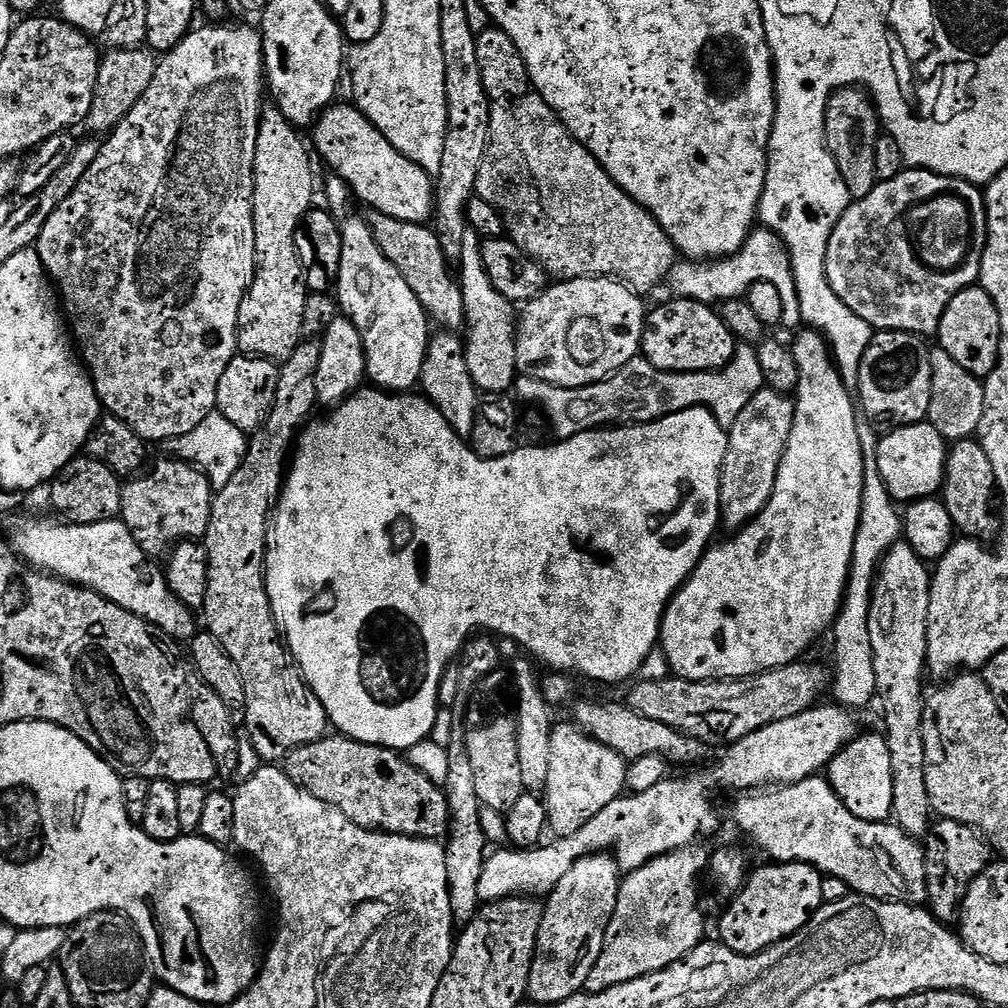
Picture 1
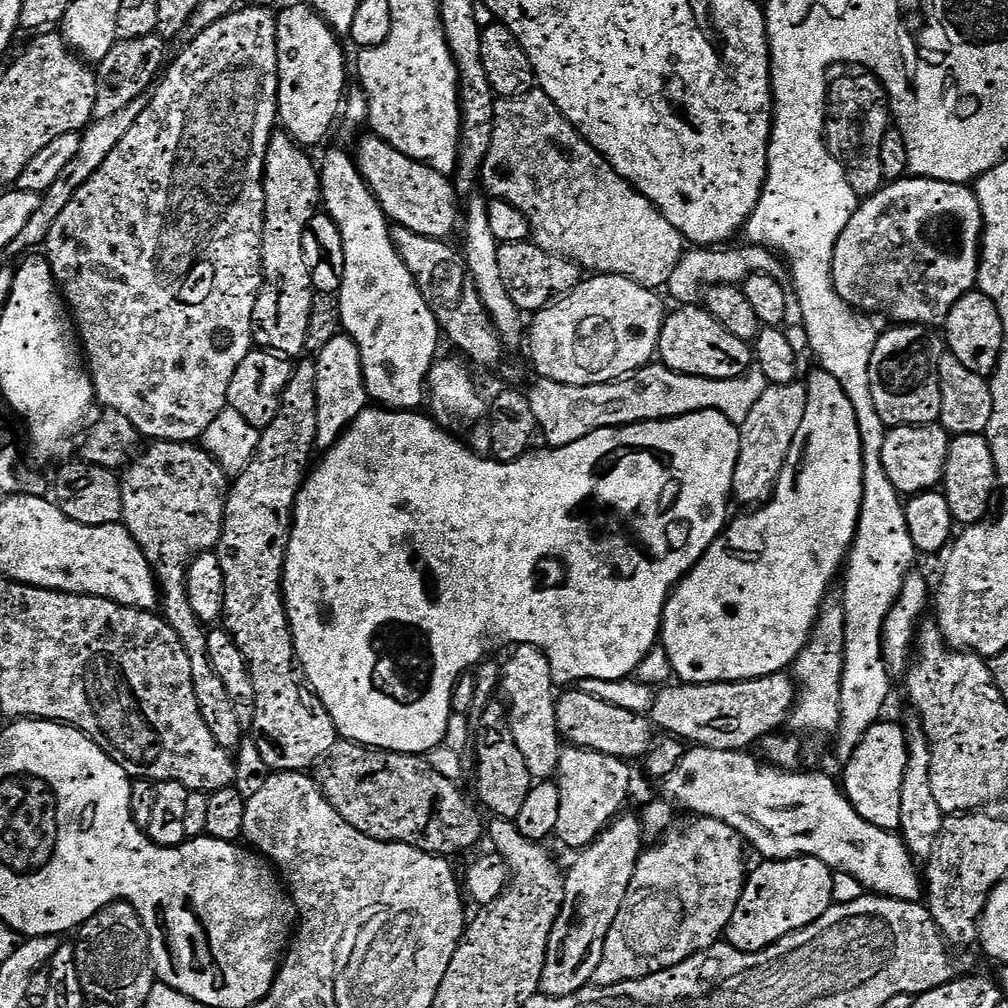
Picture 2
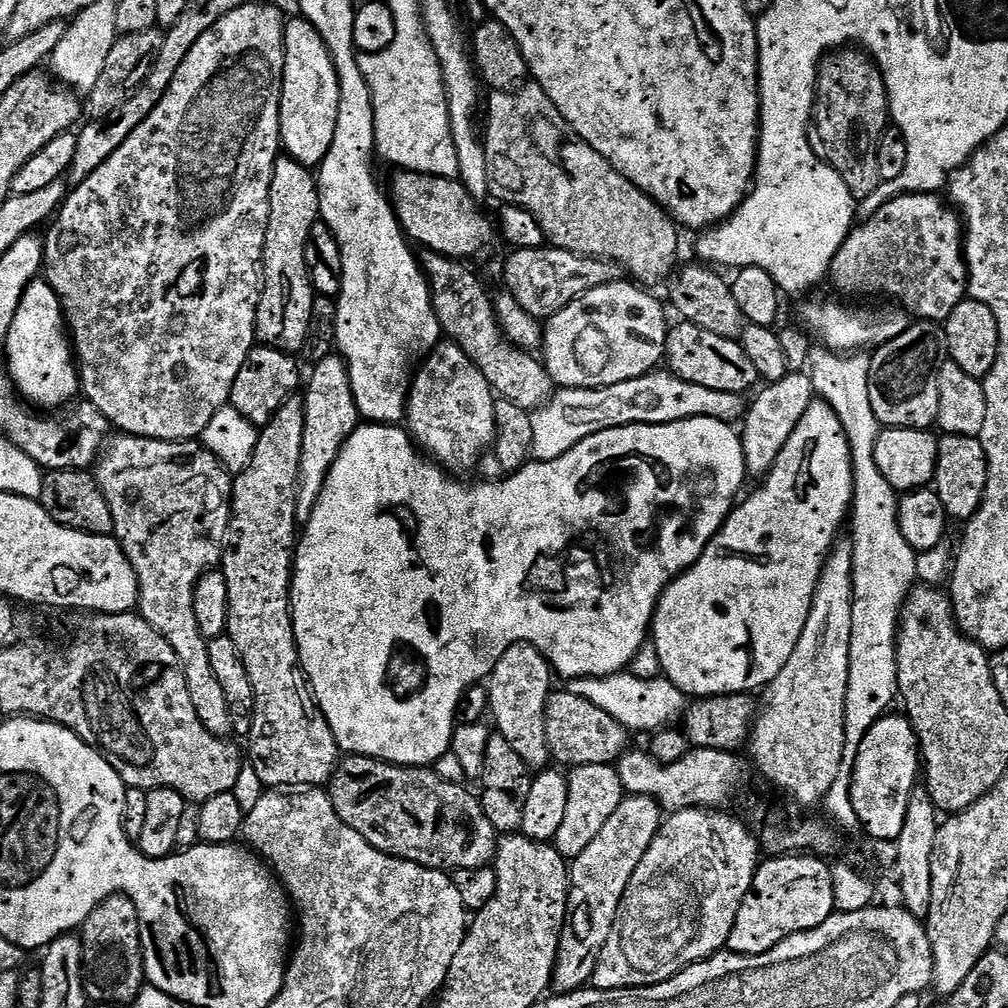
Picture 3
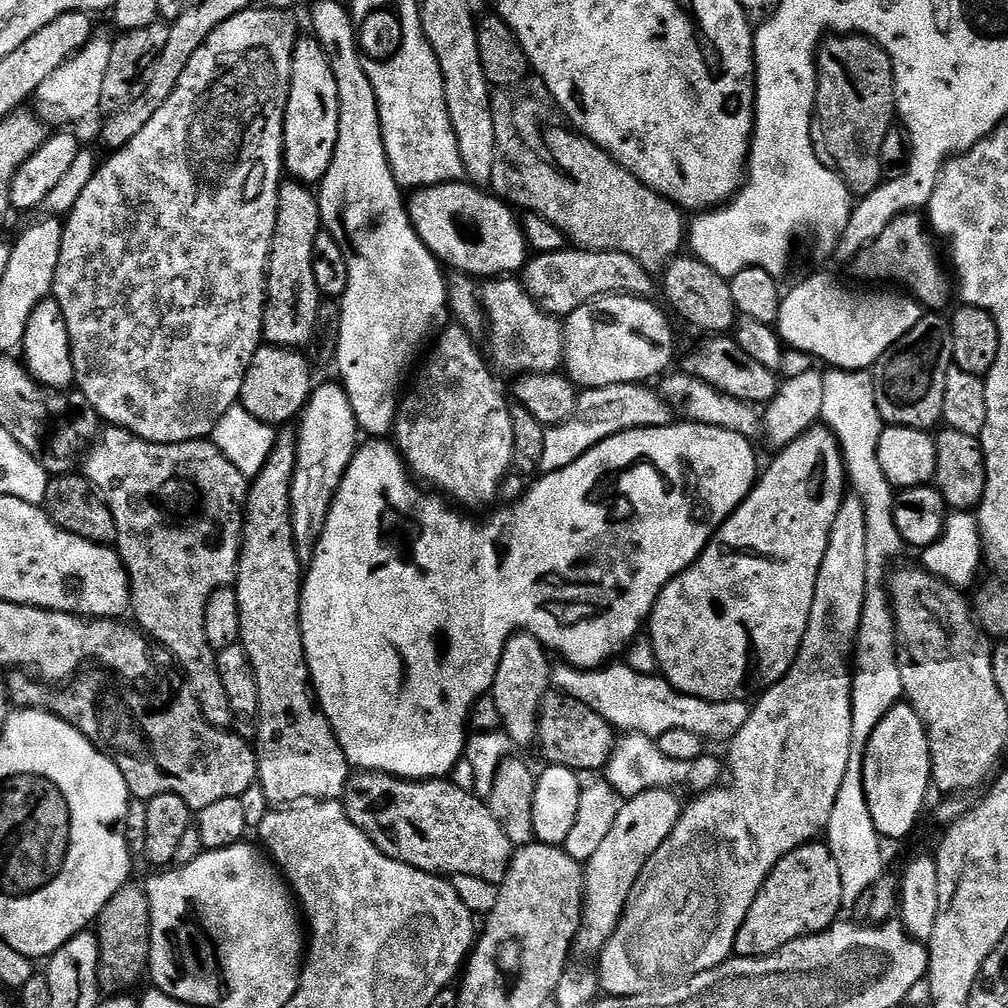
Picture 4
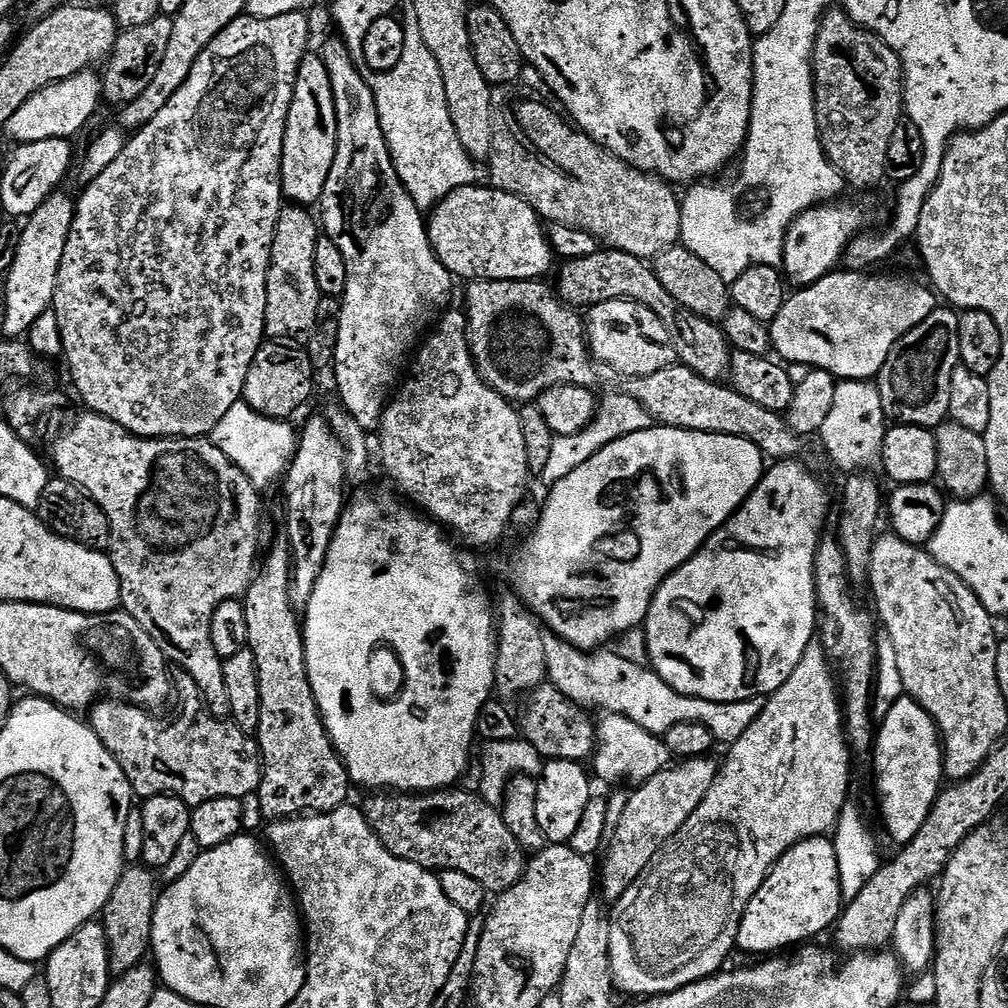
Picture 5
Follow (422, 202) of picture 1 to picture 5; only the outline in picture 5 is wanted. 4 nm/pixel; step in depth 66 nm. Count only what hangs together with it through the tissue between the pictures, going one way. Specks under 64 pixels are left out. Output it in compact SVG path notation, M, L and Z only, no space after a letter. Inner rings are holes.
M479 183L467 184L464 188L453 188L443 196L426 220L428 240L437 258L446 266L453 277L473 280L540 280L552 268L554 253L548 244L542 217L522 199L512 192L504 192L495 186L480 188Z

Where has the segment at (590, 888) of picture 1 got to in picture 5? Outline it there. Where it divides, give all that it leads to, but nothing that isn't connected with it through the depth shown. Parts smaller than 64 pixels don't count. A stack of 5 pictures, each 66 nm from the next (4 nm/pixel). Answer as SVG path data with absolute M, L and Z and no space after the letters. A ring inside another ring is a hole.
M697 756L694 760L681 760L680 768L665 767L664 771L654 774L645 784L639 785L629 795L626 810L618 826L611 829L610 839L603 853L604 865L598 868L598 884L604 887L603 899L615 902L624 896L625 890L635 884L636 879L647 870L652 859L660 849L671 840L674 834L690 818L710 790L718 775L717 761L708 756Z

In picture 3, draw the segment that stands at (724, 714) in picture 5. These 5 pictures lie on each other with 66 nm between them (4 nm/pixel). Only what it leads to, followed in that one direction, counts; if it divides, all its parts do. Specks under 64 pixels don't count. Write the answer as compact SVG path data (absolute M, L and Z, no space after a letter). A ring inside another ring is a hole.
M631 672L616 673L610 676L584 677L567 683L566 690L579 697L586 698L600 710L605 710L620 725L630 732L656 732L676 721L684 714L688 698L667 678L654 680L640 679Z

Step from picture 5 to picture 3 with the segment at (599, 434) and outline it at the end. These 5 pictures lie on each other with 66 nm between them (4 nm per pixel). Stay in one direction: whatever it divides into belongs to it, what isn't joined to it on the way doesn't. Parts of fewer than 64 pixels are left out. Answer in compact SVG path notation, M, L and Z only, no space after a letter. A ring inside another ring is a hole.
M653 370L642 377L601 388L561 388L552 399L532 412L534 442L531 459L536 462L562 458L578 442L607 428L627 424L669 424L695 416L713 416L736 422L746 411L746 400L735 392L719 392L680 380L667 371Z

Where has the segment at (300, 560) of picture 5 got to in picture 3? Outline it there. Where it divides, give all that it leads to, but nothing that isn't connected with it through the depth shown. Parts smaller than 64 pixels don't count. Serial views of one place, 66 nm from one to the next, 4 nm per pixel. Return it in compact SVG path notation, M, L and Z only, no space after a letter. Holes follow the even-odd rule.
M331 354L314 364L312 377L307 377L308 393L303 393L306 430L302 438L302 462L300 463L300 490L296 494L297 521L307 522L318 500L318 494L328 477L330 466L338 458L346 438L361 423L360 411L356 408L354 394L348 377L348 367L339 354Z

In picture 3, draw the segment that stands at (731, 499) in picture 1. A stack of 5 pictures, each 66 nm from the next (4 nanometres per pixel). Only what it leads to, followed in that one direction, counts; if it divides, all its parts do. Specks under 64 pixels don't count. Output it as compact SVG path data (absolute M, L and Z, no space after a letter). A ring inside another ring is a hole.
M803 371L789 372L786 378L782 378L782 382L761 387L755 396L756 401L747 405L742 417L744 428L740 432L740 441L747 475L763 478L774 466L778 454L782 454L782 446L786 446L790 434L794 434L798 422L802 422L802 414L806 414L808 407L814 403L811 375Z

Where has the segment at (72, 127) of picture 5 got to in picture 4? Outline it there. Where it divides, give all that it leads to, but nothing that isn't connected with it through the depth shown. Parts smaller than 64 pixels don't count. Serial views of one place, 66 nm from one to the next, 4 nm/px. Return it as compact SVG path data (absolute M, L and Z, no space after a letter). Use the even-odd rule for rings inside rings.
M93 35L80 51L75 52L61 68L54 70L54 74L50 74L50 78L46 78L42 86L38 86L35 111L52 126L72 126L68 124L86 119L92 111L95 113L100 106L102 81L106 78L106 65L110 63L111 49L112 40L109 37Z

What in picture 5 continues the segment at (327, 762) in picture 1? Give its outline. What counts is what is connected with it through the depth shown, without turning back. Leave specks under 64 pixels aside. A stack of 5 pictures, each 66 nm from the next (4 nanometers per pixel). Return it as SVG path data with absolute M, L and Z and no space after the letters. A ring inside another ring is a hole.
M441 790L423 794L372 794L362 804L364 817L372 827L386 850L390 850L398 858L414 862L429 870L458 870L462 874L470 874L474 882L484 887L485 893L499 894L520 881L526 863L526 853L518 846L514 834L506 827L500 816L499 807L485 802L475 791Z

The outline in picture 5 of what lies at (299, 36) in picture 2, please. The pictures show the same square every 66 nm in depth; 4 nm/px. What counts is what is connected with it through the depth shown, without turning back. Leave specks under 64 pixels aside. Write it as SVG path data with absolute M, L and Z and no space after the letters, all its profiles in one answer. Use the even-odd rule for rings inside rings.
M306 54L300 59L298 74L294 82L294 94L290 102L290 110L286 118L286 134L284 135L284 149L280 159L280 186L285 197L288 196L293 205L316 206L320 203L320 195L326 186L326 178L330 178L330 166L334 166L334 154L336 153L336 107L334 106L334 94L330 74L326 70L326 62L323 55Z

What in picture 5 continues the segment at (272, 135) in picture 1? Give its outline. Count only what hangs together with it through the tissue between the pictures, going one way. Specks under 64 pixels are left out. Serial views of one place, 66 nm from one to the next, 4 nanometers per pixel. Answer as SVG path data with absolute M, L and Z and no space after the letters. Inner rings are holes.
M304 206L281 207L276 233L272 239L264 334L276 342L303 341L311 335L318 318L321 295L314 278L314 246L319 242L322 232L317 217L313 213L312 217L308 212L311 211Z

